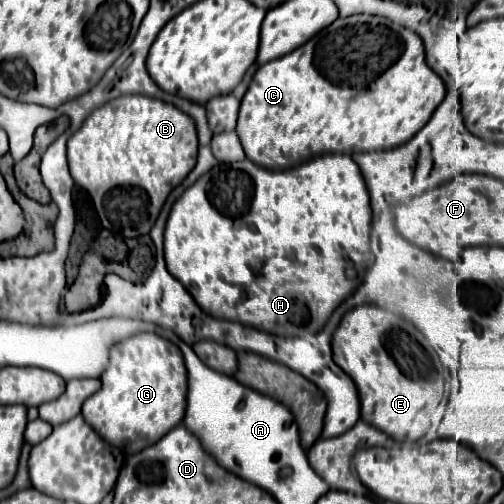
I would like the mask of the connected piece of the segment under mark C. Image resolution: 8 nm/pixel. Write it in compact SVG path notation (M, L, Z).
M382 16L338 18L294 52L262 64L240 106L238 136L246 158L270 170L298 166L322 152L388 150L408 142L444 100L444 80L426 64L422 38Z

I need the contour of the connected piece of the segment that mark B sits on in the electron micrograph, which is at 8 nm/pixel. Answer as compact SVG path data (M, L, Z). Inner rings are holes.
M142 94L120 96L96 108L84 120L80 130L74 132L68 140L68 164L74 182L90 194L102 226L122 238L136 238L150 232L168 194L194 168L196 156L198 156L198 136L194 120L188 118L188 114L184 114L182 110L178 110L174 104Z

